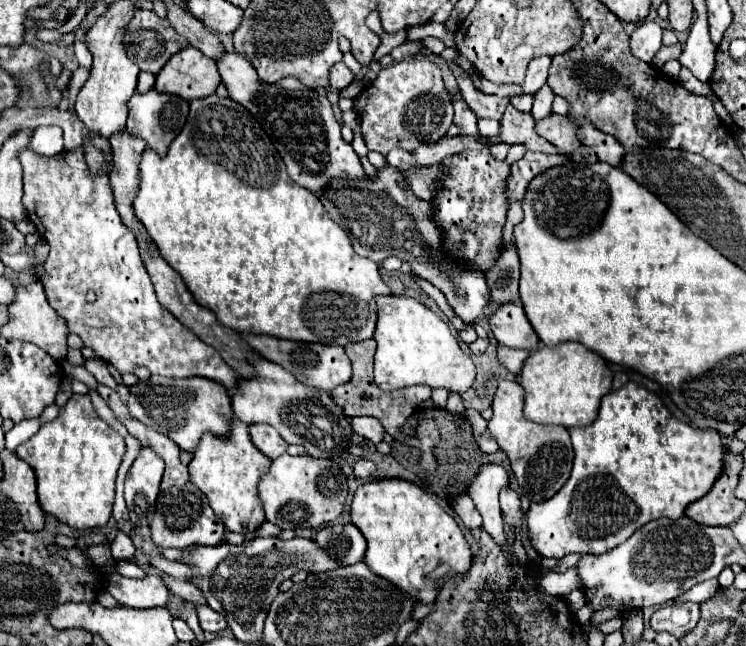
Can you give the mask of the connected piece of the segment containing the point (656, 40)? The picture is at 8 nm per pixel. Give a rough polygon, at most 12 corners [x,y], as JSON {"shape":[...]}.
{"shape":[[644,21],[630,37],[640,61],[652,63],[662,47],[662,27]]}

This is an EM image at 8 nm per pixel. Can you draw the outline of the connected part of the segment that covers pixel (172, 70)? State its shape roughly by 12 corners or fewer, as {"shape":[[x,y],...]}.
{"shape":[[188,45],[154,89],[192,101],[212,95],[216,61]]}

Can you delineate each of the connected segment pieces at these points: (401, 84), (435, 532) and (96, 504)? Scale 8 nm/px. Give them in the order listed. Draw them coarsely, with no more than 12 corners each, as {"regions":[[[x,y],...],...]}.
{"regions":[[[428,57],[384,67],[354,99],[384,157],[442,139],[452,99]],[[360,485],[352,523],[364,563],[433,604],[428,577],[464,575],[470,545],[424,489]],[[74,393],[16,449],[40,507],[100,529],[124,437]]]}

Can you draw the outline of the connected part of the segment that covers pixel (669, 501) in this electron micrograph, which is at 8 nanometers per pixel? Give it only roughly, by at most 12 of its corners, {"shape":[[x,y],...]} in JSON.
{"shape":[[626,383],[568,429],[568,483],[528,509],[544,557],[680,519],[720,433]]}

